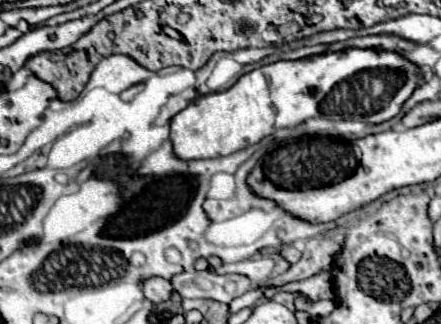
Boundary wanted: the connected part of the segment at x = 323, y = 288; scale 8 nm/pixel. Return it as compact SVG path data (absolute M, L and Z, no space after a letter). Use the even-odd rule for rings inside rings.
M320 272L312 278L300 280L300 282L292 282L284 286L290 292L298 292L310 298L310 302L318 302L318 300L334 300L334 292L332 292L332 284L330 284L330 272Z

